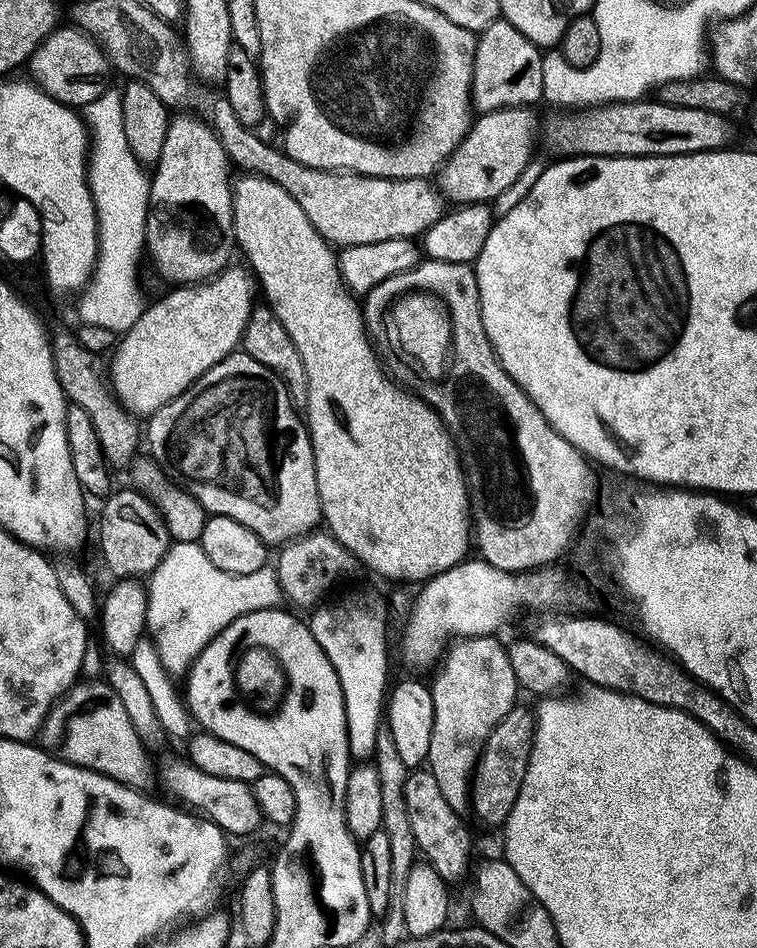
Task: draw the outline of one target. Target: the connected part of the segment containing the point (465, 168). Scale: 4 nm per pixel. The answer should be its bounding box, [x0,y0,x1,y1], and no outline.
[438,107,538,205]

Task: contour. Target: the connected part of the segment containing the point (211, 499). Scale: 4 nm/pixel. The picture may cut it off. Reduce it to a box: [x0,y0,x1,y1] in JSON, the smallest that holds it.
[146,350,322,546]

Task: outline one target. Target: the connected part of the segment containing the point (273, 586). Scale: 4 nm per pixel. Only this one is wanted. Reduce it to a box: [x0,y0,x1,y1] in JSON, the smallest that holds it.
[147,543,282,674]

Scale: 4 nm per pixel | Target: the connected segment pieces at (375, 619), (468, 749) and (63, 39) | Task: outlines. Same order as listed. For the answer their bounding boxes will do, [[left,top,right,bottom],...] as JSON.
[[308,596,388,759],[426,635,518,814],[26,26,110,110]]

